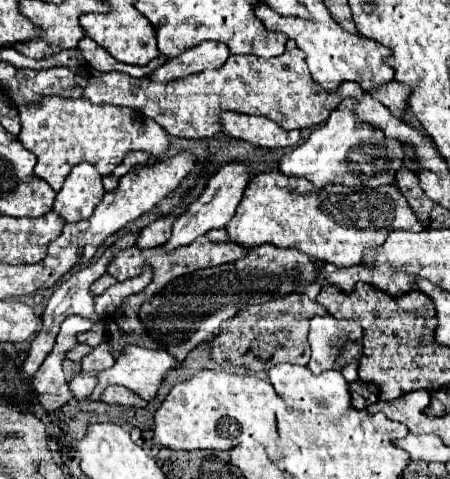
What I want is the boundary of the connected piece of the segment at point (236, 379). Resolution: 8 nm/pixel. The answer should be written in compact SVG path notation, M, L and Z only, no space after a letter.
M200 369L186 381L180 381L172 387L168 397L162 401L160 409L154 415L154 443L174 449L174 451L196 451L196 449L218 449L230 451L240 443L260 443L266 445L268 439L276 439L276 409L280 397L274 387L254 375L242 371L224 371L224 369Z

